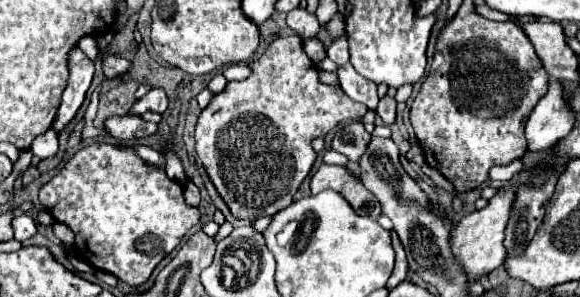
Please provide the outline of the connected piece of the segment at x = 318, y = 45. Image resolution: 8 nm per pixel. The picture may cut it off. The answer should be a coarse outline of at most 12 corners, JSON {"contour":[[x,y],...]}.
{"contour":[[320,39],[304,43],[306,55],[313,63],[326,57],[326,47]]}

